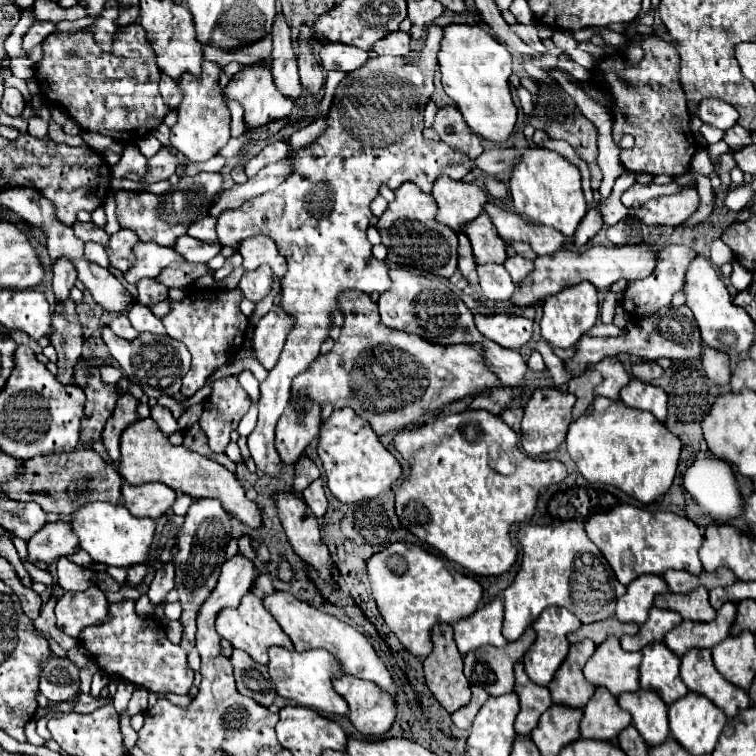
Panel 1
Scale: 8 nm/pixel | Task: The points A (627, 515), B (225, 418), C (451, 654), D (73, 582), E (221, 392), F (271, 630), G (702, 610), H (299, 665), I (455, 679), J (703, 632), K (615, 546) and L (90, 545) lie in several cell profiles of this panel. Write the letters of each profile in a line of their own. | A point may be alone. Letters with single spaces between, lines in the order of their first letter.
A K
B E
C I
D
F
G
H
J
L

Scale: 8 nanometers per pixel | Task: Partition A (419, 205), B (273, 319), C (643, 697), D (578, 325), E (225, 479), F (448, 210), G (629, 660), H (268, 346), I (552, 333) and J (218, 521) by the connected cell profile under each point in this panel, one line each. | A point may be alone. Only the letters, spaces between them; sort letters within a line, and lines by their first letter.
A
B H
C
D I
E
F
G
J

